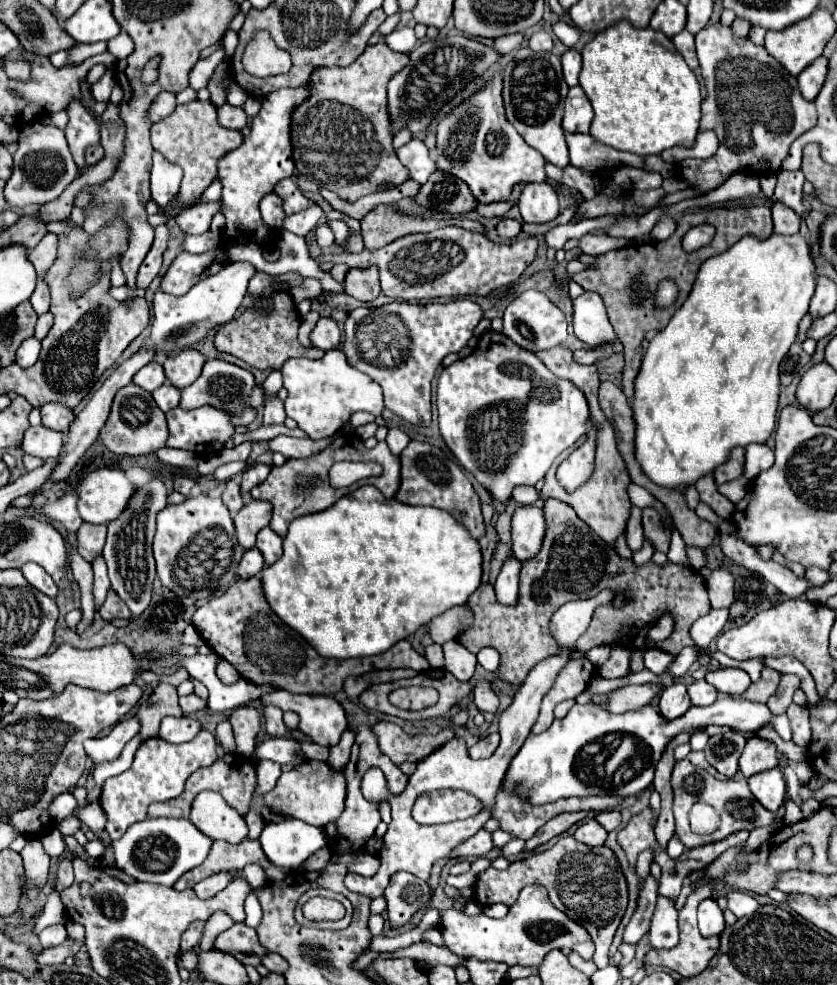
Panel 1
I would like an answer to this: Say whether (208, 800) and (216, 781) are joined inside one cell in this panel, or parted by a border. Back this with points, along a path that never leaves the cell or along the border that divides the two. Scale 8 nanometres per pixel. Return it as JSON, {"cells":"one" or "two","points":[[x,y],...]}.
{"cells":"two","points":[[189,819],[194,799],[198,796],[198,793],[207,790],[220,793],[226,800],[226,803],[245,818]]}

